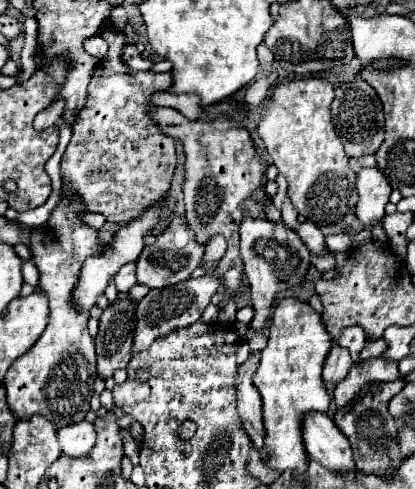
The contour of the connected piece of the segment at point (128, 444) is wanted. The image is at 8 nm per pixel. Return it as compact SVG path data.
M120 429L120 434L123 439L123 447L124 447L124 454L128 456L132 462L132 464L138 465L139 464L139 446L135 439L132 438L132 435L129 431Z

